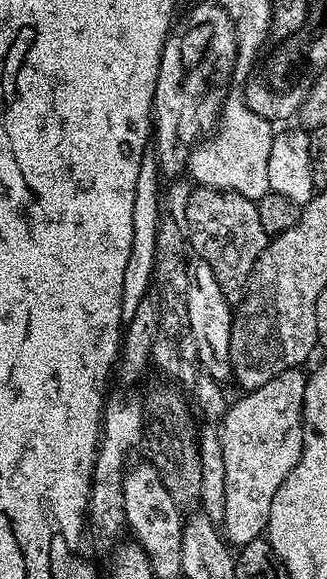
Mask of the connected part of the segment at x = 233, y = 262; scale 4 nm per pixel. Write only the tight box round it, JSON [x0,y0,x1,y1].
[180,185,268,304]

